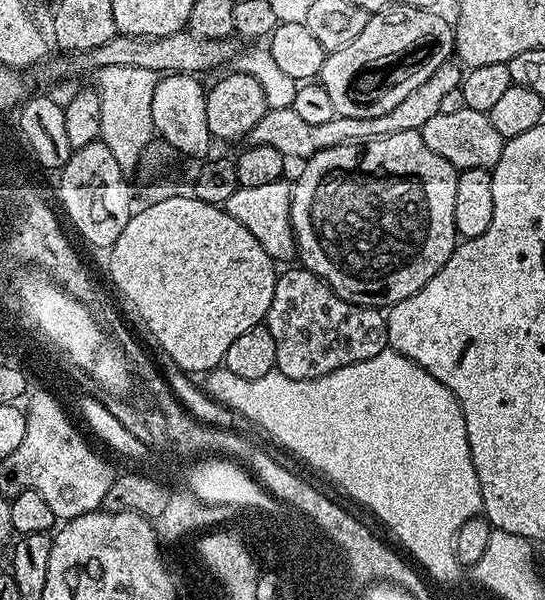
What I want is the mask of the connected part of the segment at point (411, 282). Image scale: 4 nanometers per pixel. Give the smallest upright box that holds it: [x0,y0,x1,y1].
[291,130,459,310]

